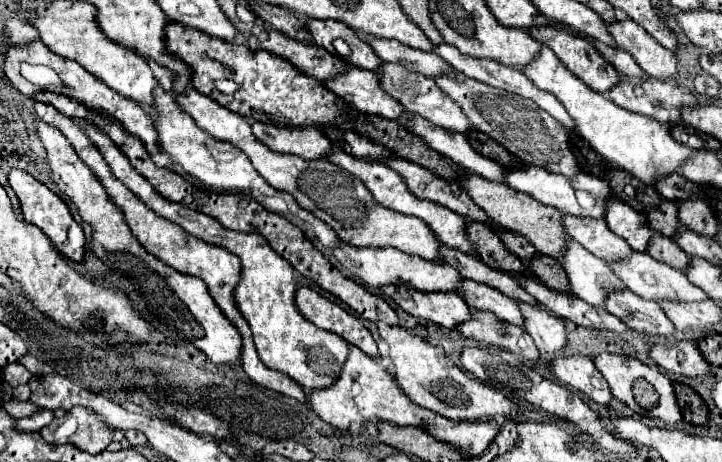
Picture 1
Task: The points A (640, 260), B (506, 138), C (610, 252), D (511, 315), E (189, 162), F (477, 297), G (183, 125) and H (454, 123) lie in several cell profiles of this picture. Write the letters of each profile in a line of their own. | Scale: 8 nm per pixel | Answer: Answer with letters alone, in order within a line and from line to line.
A
B
C
D F
E G
H

